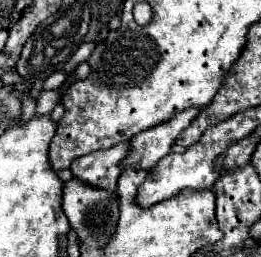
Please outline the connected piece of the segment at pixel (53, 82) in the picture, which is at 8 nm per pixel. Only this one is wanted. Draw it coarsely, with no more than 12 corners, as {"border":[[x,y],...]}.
{"border":[[55,70],[47,80],[43,90],[59,88],[67,74],[65,70]]}

